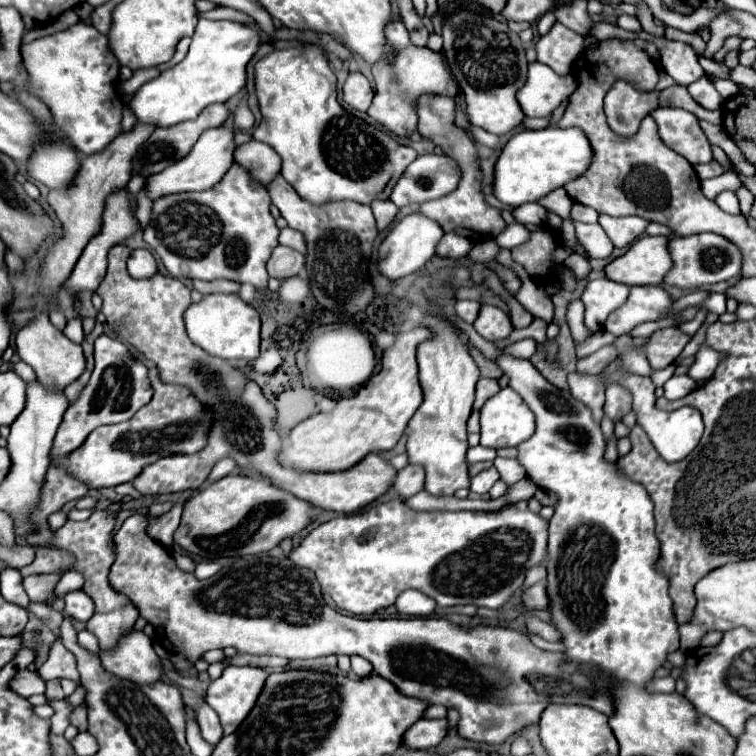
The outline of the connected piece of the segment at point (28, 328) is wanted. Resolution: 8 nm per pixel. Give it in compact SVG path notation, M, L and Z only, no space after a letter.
M41 305L37 309L37 315L23 329L19 329L19 333L15 337L15 347L17 347L17 355L35 369L39 381L43 381L45 385L65 389L69 383L73 383L85 371L85 357L83 357L81 345L73 343L71 339L67 339L63 335L63 331L59 331L59 329L55 329L55 325L51 325L45 305Z

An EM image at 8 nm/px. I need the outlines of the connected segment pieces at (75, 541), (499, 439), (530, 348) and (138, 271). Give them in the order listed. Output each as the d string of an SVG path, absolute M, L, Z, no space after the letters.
M95 511L87 521L67 521L61 529L53 531L53 539L49 541L49 545L45 545L49 549L65 549L75 557L71 571L77 571L85 577L83 591L95 603L95 615L87 621L87 629L99 639L101 649L111 649L115 641L125 631L129 631L135 619L139 617L135 605L131 605L131 599L123 597L121 593L115 593L109 585L109 569L115 563L115 543L111 539L115 519L117 519L117 513L107 515L107 511Z
M505 387L495 397L491 397L483 407L481 407L481 445L491 447L491 449L501 449L503 445L517 447L525 439L529 439L535 431L535 417L527 403L511 389Z
M523 339L523 341L517 341L513 345L509 345L505 349L505 353L511 353L515 357L523 357L523 359L529 359L533 353L537 351L537 343L533 339Z
M137 249L131 253L131 257L127 261L127 269L129 269L131 277L147 279L147 277L157 273L157 263L155 263L155 257L151 255L151 251Z

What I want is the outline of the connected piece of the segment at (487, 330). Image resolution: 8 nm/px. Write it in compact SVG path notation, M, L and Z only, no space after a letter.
M481 305L479 317L475 319L473 327L487 341L505 339L513 331L509 315L503 309L495 307L495 305Z

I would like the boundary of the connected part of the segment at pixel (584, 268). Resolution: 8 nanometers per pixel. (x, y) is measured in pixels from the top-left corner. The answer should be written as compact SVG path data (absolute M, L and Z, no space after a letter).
M571 253L563 263L565 263L567 267L571 267L579 279L587 279L589 273L591 273L591 265L589 265L589 261L587 261L585 257L577 255L577 253Z

